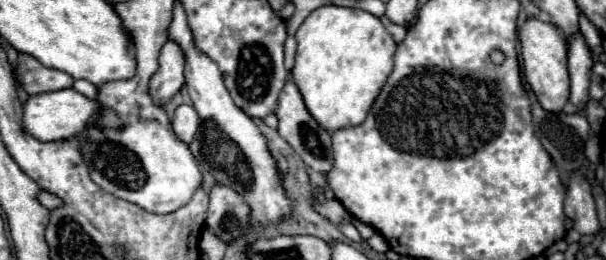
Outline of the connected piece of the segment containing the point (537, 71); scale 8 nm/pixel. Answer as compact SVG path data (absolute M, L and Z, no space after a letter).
M527 19L519 29L521 55L525 67L525 79L537 93L537 101L547 111L561 111L569 101L569 75L567 75L567 39L553 23L539 19Z

